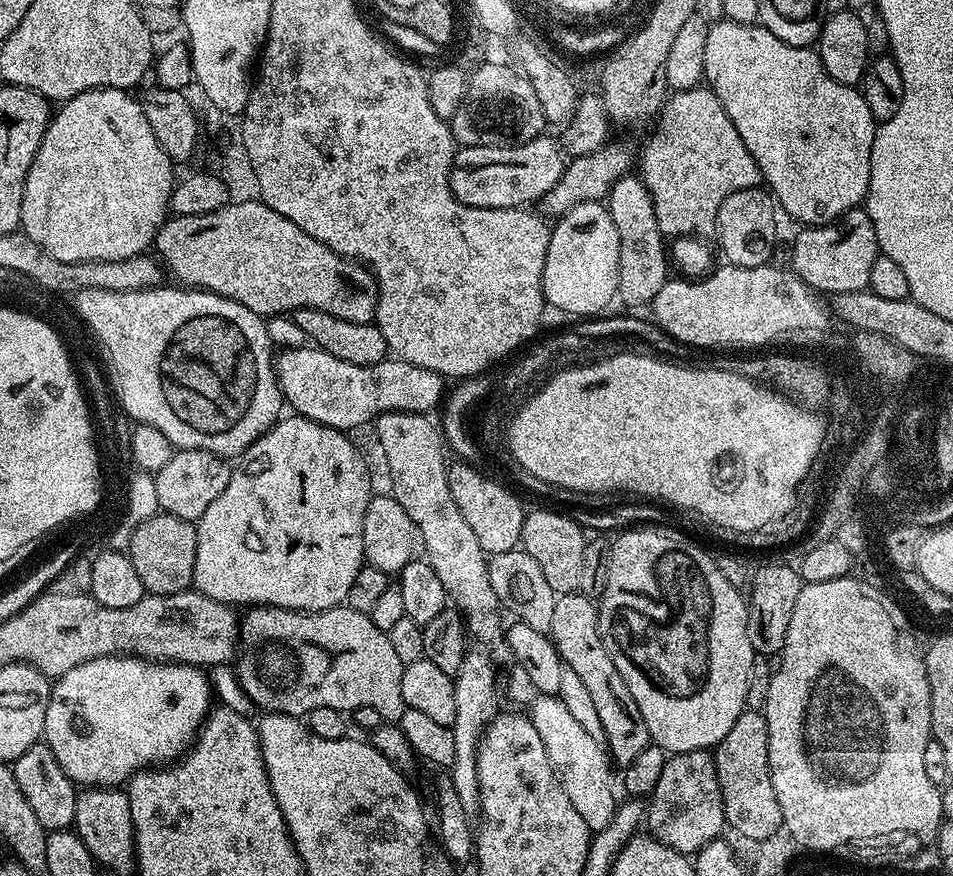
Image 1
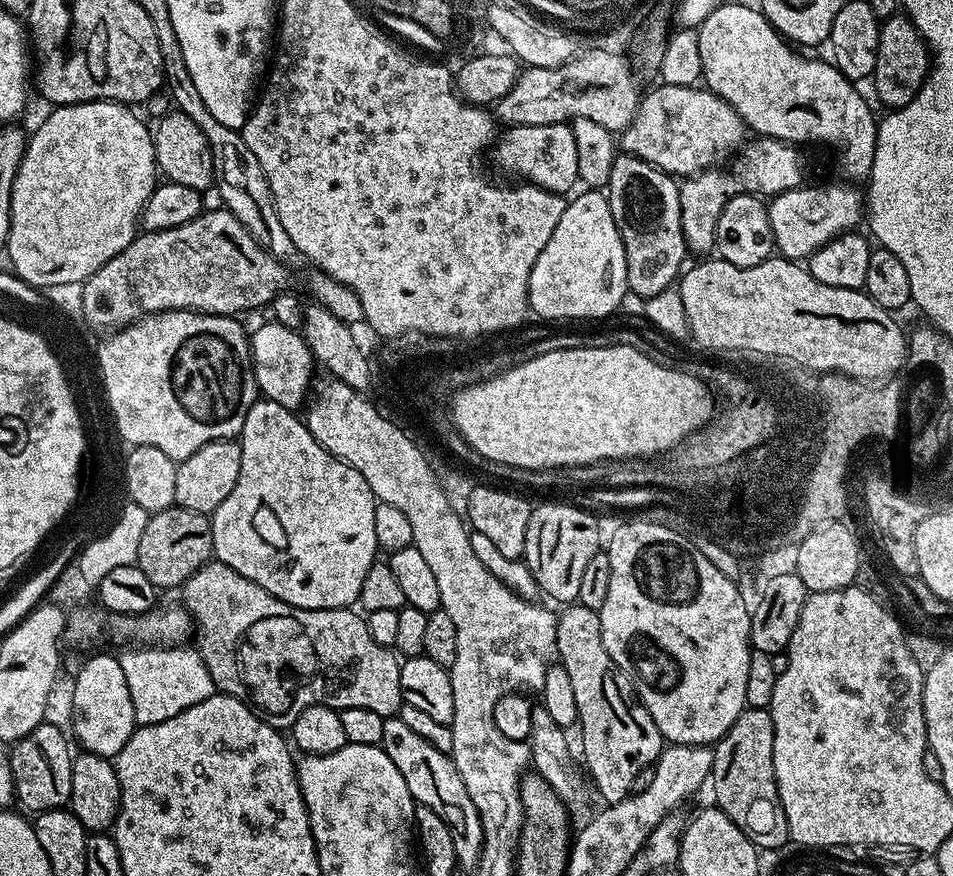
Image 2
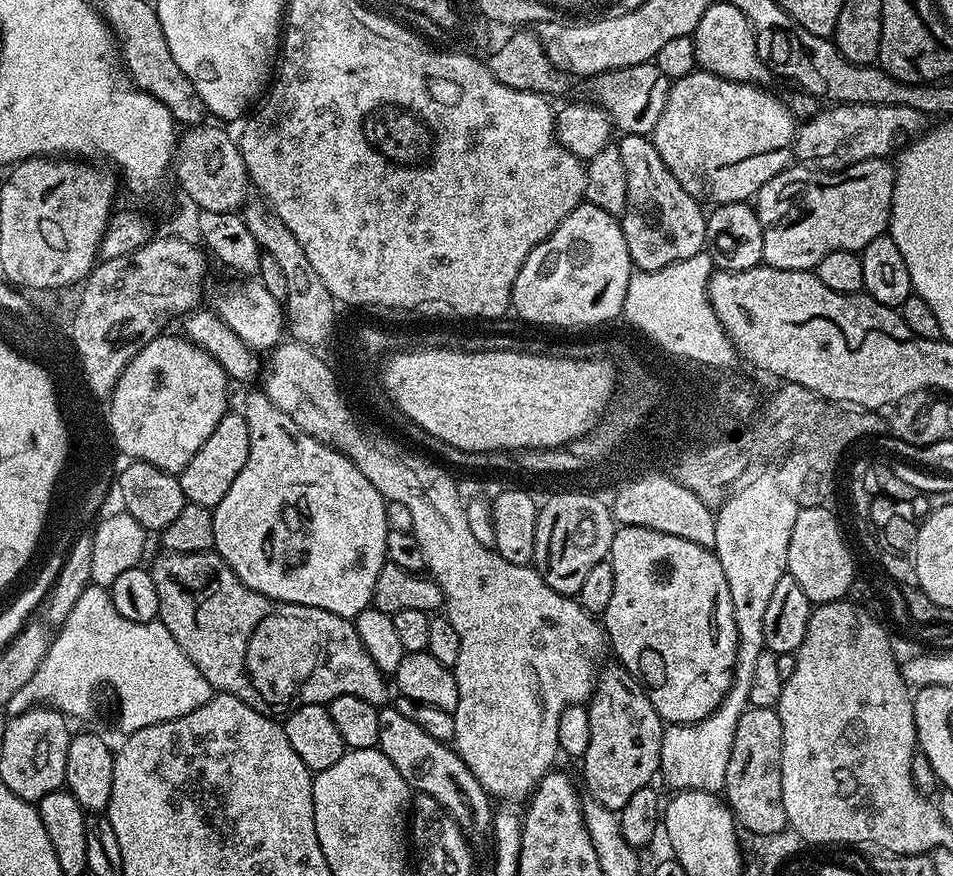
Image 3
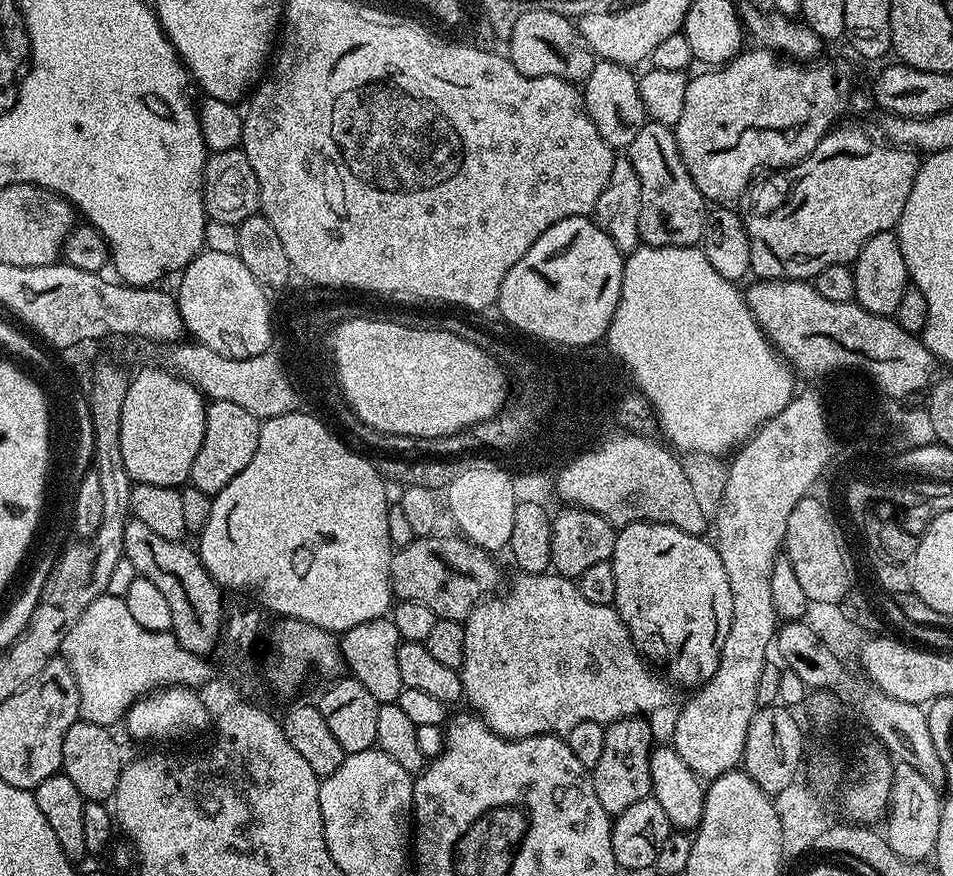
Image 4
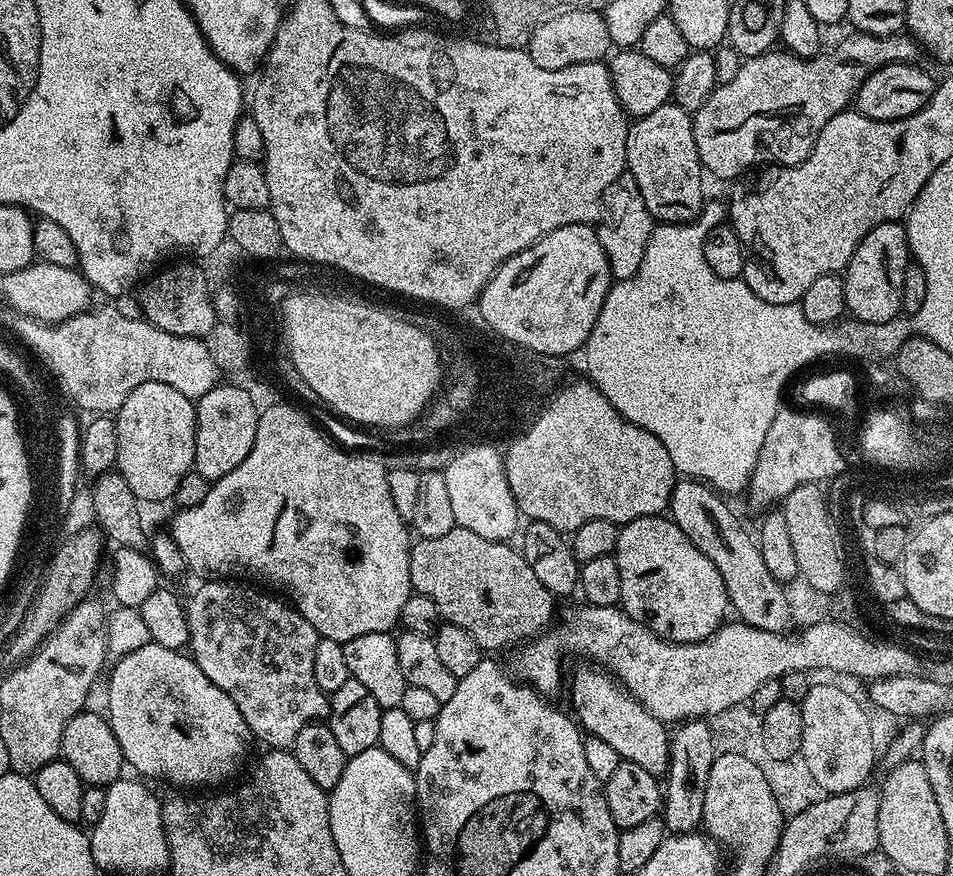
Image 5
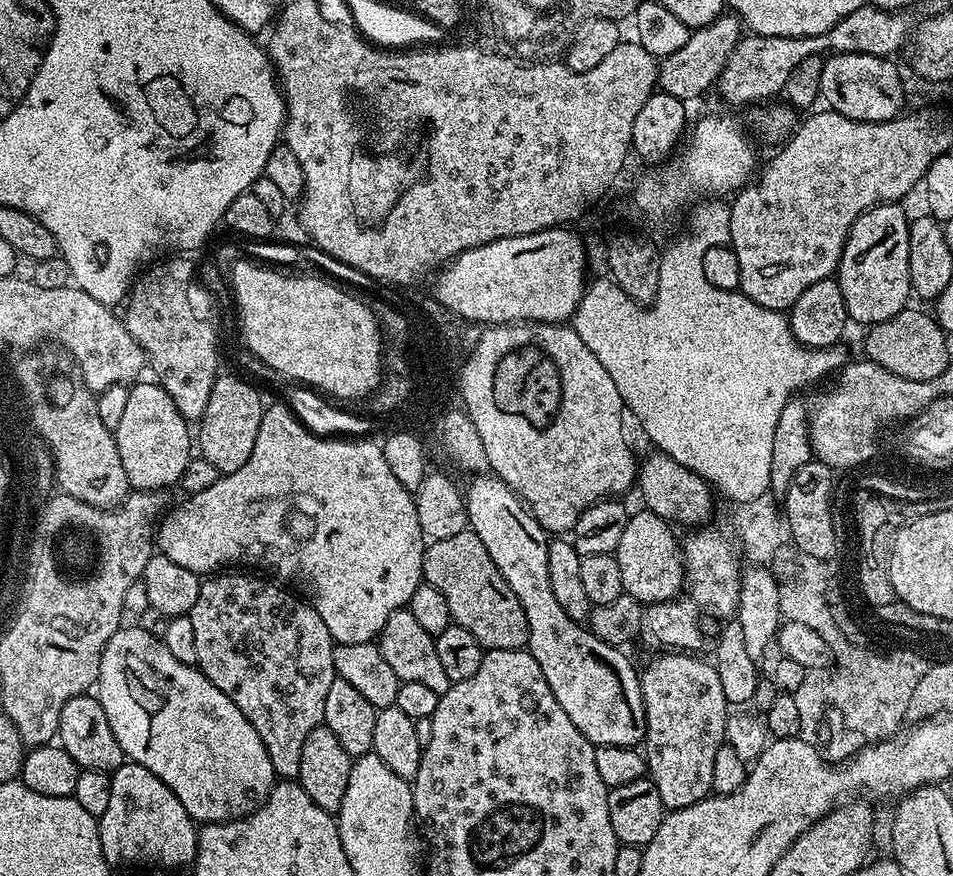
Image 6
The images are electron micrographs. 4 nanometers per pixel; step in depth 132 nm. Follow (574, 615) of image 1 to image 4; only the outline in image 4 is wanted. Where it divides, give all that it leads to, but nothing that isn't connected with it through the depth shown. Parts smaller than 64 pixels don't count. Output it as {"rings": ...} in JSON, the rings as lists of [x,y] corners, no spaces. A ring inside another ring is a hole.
{"rings":[[[625,716],[606,727],[606,747],[602,750],[601,761],[596,768],[591,769],[591,774],[594,794],[598,794],[602,810],[609,814],[626,810],[626,806],[634,806],[634,802],[642,802],[642,798],[652,795],[650,758],[654,741],[652,728],[646,721],[639,716]]]}

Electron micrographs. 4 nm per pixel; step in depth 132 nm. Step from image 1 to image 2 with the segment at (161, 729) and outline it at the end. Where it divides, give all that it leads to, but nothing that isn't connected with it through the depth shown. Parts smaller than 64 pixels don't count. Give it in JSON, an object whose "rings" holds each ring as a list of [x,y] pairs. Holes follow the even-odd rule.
{"rings":[[[113,655],[113,657],[112,656],[92,656],[92,657],[90,657],[89,660],[86,661],[85,664],[81,666],[80,673],[78,673],[76,676],[76,685],[74,685],[72,688],[72,732],[73,733],[71,732],[71,735],[74,737],[74,740],[75,740],[74,735],[76,735],[77,742],[81,744],[79,747],[81,749],[83,749],[83,751],[85,751],[85,752],[93,752],[94,754],[98,754],[99,756],[107,756],[109,758],[114,758],[115,756],[117,756],[118,753],[120,753],[120,751],[122,750],[122,746],[126,746],[126,742],[129,740],[129,738],[131,738],[133,732],[136,731],[137,727],[138,727],[138,723],[135,718],[134,703],[131,701],[130,690],[127,688],[127,684],[126,684],[126,675],[124,675],[122,672],[122,666],[120,665],[119,659],[117,659],[117,657],[115,655]]]}

